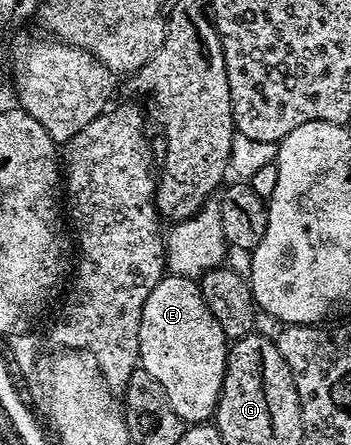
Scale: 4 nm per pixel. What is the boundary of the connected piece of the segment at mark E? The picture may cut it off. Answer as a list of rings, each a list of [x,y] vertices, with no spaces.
[[[165,275],[157,287],[149,291],[149,299],[145,299],[145,307],[141,311],[139,363],[142,369],[149,371],[149,375],[153,375],[153,379],[157,379],[157,383],[161,383],[161,391],[165,391],[169,399],[169,407],[173,407],[173,411],[177,411],[185,423],[207,423],[214,418],[223,377],[227,373],[228,348],[229,338],[221,331],[217,319],[213,319],[209,307],[203,302],[198,280]]]

